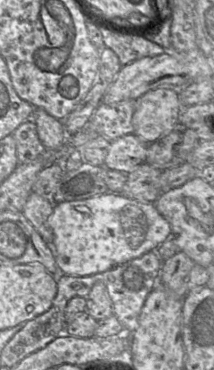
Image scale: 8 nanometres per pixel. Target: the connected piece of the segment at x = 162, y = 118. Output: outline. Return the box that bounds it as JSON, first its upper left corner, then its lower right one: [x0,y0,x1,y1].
[133,87,179,144]

